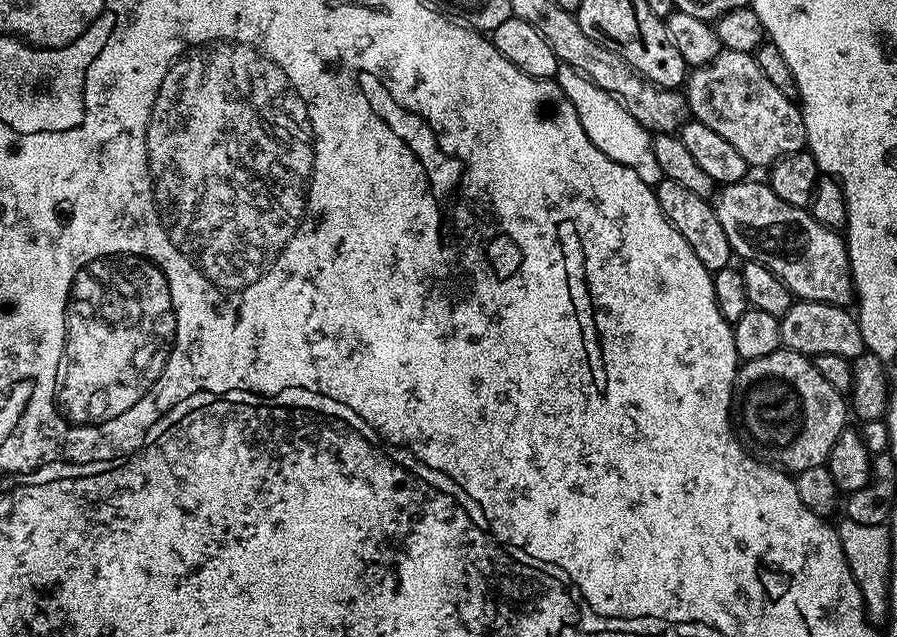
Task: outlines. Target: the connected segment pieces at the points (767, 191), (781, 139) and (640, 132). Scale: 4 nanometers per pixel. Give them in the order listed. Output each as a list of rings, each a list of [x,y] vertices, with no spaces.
[[[755,178],[723,185],[715,193],[714,207],[718,214],[718,222],[722,222],[722,230],[726,230],[726,238],[733,253],[739,259],[741,256],[741,261],[755,261],[766,266],[792,291],[793,297],[837,304],[839,308],[848,308],[853,303],[854,285],[852,271],[848,265],[848,246],[845,237],[835,228],[822,226],[822,222],[815,220],[808,208],[790,206],[790,202],[782,202],[782,198],[774,194],[767,182]]]
[[[722,50],[711,62],[699,65],[687,77],[687,88],[689,113],[710,126],[710,130],[722,134],[753,169],[767,169],[780,157],[805,147],[804,118],[799,107],[762,74],[755,55]]]
[[[561,64],[554,79],[562,94],[570,98],[578,114],[578,122],[582,122],[582,130],[586,130],[586,138],[590,138],[590,142],[594,142],[594,146],[598,146],[598,150],[602,150],[606,158],[622,166],[630,166],[630,170],[634,170],[634,174],[638,174],[638,178],[642,178],[642,182],[647,184],[655,186],[664,179],[662,166],[658,166],[658,158],[654,158],[653,133],[646,131],[636,121],[634,114],[627,112],[614,97],[606,94],[606,90],[594,86],[590,78],[570,66]]]

